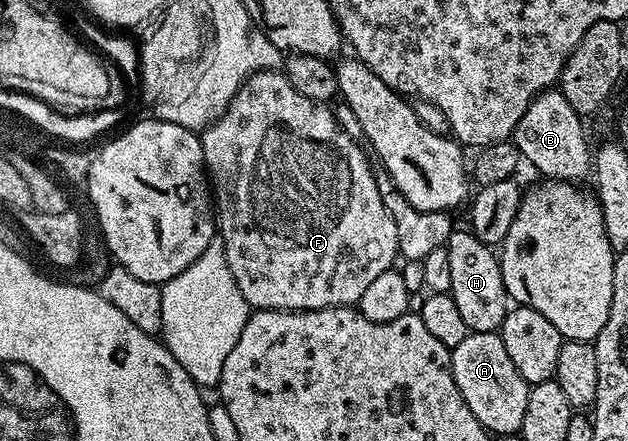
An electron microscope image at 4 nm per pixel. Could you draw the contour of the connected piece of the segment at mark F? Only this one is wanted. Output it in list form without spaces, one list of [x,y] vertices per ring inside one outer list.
[[[264,71],[248,77],[229,103],[227,110],[202,130],[203,164],[210,188],[213,190],[217,233],[221,238],[233,279],[236,280],[241,295],[245,297],[252,310],[332,309],[338,305],[354,306],[368,290],[369,283],[377,279],[377,275],[381,275],[386,269],[392,268],[399,257],[397,223],[393,223],[393,215],[383,202],[381,191],[375,182],[375,169],[367,162],[368,154],[358,140],[355,142],[349,134],[339,130],[338,119],[327,108],[326,104],[310,101],[305,95],[301,95],[301,91],[297,91],[288,83],[282,72]]]

